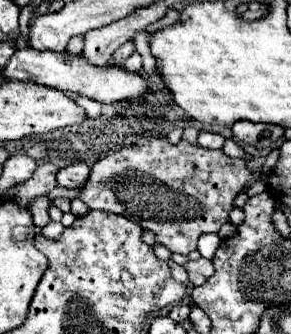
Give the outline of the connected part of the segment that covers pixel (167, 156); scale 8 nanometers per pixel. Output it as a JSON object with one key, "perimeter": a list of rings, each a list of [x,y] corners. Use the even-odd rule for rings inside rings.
{"perimeter":[[[145,139],[139,145],[125,147],[99,159],[91,169],[89,181],[81,187],[81,201],[89,209],[101,209],[133,219],[141,229],[151,231],[157,243],[165,245],[171,253],[187,255],[197,249],[197,239],[203,233],[217,233],[221,225],[227,223],[233,199],[249,181],[253,181],[253,173],[243,159],[231,159],[223,151],[205,149],[197,143],[191,145],[187,141],[179,141],[177,145],[171,145],[167,139]]]}

